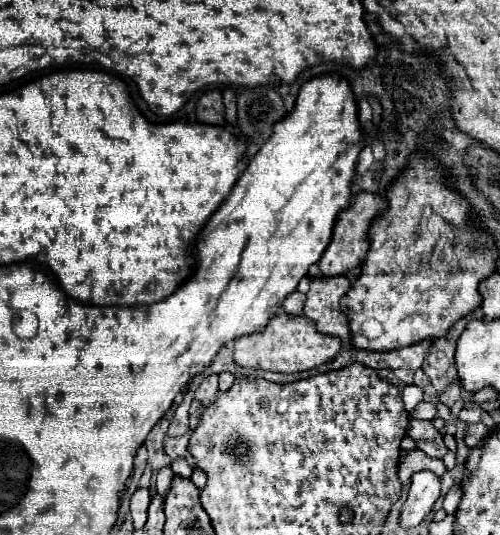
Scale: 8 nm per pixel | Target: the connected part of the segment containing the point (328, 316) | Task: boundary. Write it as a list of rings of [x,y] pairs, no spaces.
[[[345,276],[313,278],[309,282],[305,316],[311,318],[321,334],[331,334],[341,340],[349,340],[349,320],[341,312],[339,300],[351,288]]]

